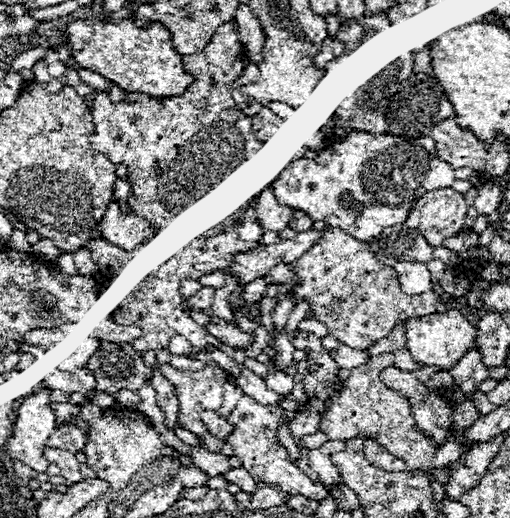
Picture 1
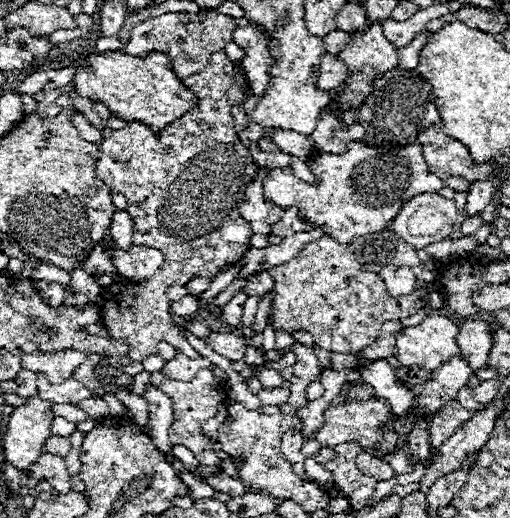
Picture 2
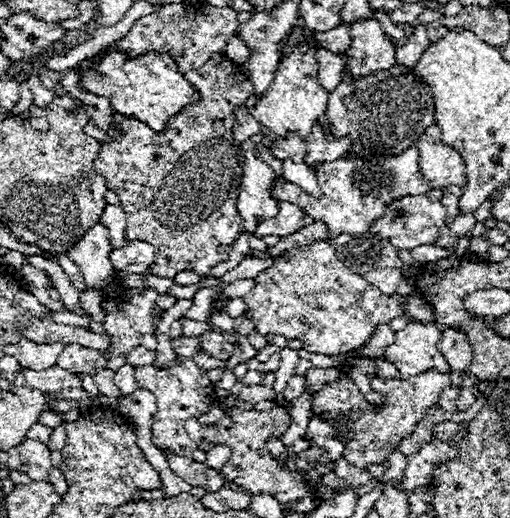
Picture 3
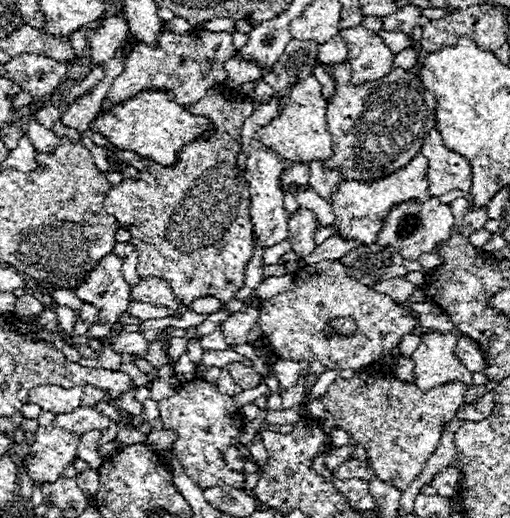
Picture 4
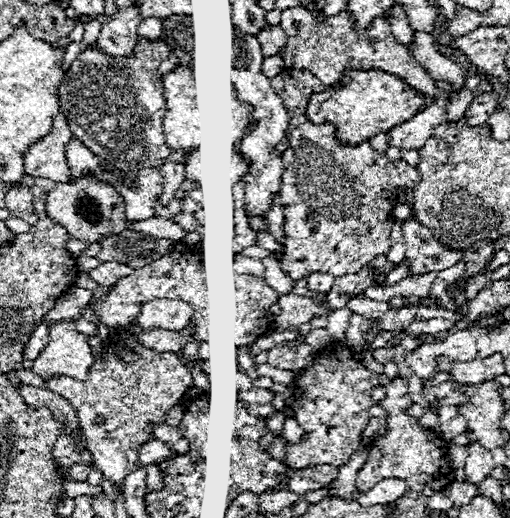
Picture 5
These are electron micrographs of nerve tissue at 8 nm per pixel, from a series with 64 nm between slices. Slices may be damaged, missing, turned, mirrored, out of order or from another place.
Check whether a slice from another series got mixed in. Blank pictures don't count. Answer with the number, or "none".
none

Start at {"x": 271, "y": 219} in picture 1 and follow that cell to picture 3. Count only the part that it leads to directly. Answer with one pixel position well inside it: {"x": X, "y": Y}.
{"x": 256, "y": 201}

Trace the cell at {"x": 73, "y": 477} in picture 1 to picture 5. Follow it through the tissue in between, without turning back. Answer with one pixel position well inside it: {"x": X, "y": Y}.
{"x": 479, "y": 463}

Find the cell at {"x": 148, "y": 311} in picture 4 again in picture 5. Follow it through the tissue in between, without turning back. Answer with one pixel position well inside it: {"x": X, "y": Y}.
{"x": 398, "y": 274}

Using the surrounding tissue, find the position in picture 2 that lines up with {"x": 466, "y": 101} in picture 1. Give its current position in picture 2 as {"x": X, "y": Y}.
{"x": 452, "y": 104}

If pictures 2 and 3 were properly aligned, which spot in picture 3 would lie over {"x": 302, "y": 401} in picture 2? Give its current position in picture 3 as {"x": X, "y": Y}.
{"x": 286, "y": 400}

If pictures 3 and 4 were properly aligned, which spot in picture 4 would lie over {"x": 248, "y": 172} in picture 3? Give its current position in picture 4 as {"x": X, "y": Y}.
{"x": 256, "y": 196}

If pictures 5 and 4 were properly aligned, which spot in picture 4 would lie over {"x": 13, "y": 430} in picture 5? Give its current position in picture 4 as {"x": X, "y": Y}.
{"x": 499, "y": 440}

